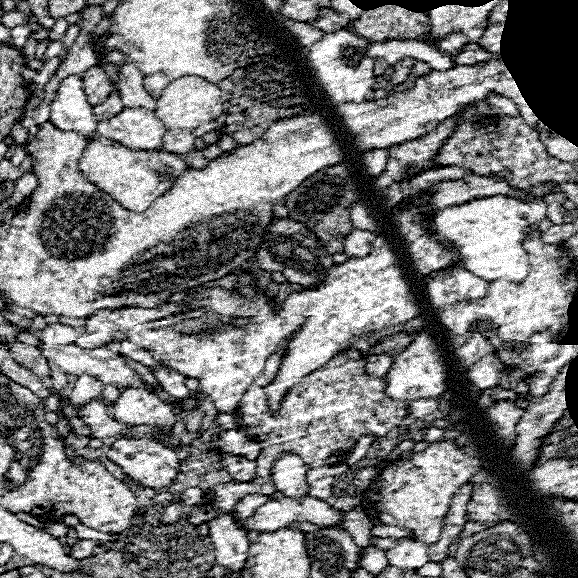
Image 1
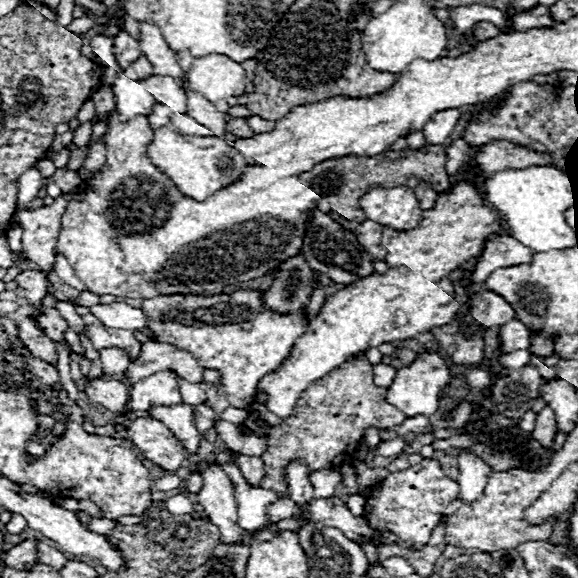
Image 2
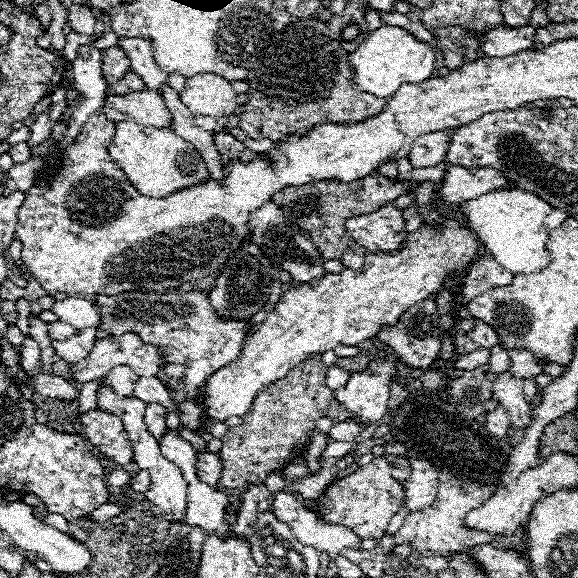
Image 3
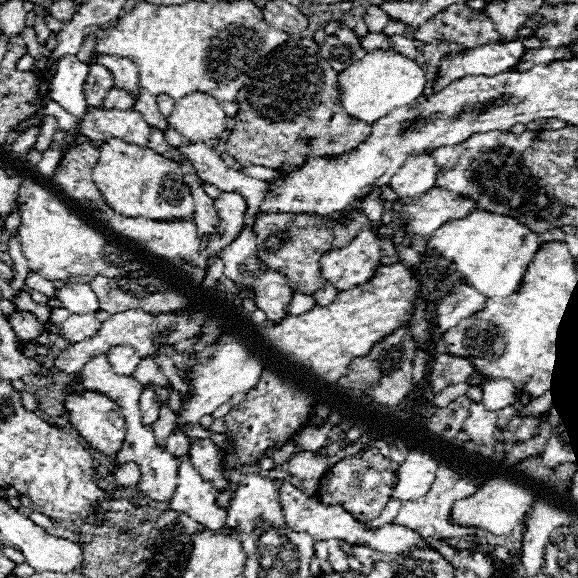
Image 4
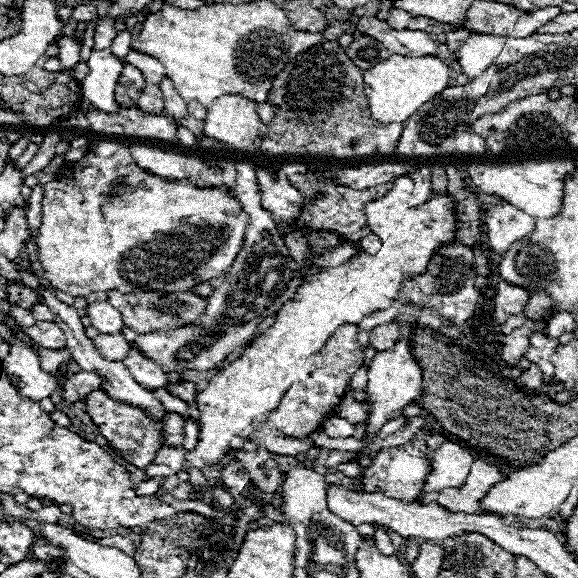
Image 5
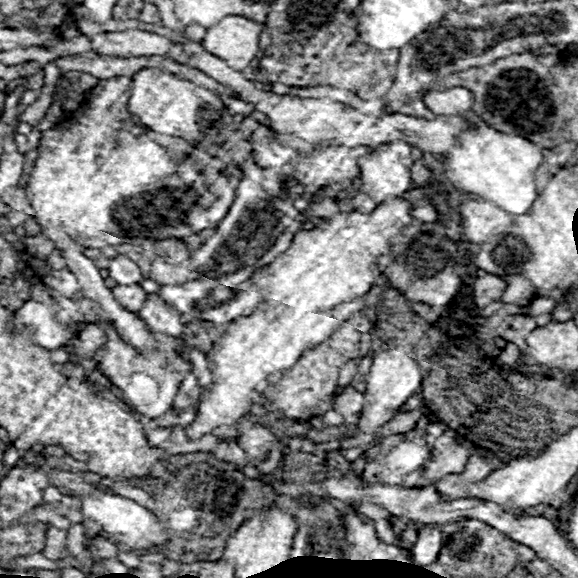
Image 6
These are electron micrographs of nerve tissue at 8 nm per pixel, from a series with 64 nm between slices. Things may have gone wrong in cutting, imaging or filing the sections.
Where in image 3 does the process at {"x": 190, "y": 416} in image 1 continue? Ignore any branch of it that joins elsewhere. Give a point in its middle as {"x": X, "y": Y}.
{"x": 154, "y": 416}

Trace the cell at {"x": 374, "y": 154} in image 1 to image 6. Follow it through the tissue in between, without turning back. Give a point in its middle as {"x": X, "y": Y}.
{"x": 454, "y": 102}

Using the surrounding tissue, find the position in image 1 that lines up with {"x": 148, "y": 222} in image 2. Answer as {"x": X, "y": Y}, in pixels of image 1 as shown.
{"x": 85, "y": 242}

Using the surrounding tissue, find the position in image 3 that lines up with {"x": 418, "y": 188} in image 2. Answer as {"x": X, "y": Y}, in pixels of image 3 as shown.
{"x": 406, "y": 210}

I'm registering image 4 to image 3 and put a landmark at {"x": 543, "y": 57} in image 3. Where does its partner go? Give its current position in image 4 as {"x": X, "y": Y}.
{"x": 536, "y": 77}

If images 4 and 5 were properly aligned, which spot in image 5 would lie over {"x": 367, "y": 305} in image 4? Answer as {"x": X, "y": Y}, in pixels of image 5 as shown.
{"x": 427, "y": 226}

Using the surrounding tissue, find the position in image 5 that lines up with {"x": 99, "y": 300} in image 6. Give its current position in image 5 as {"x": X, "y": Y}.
{"x": 82, "y": 350}

